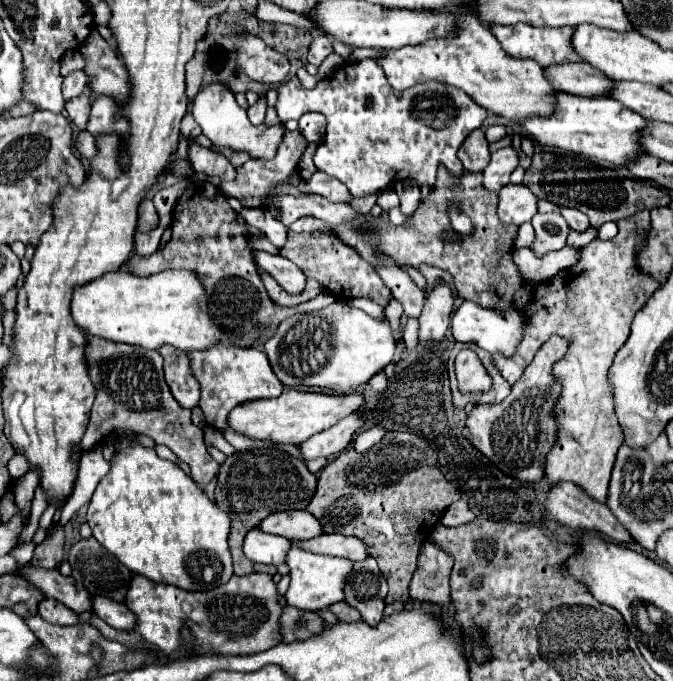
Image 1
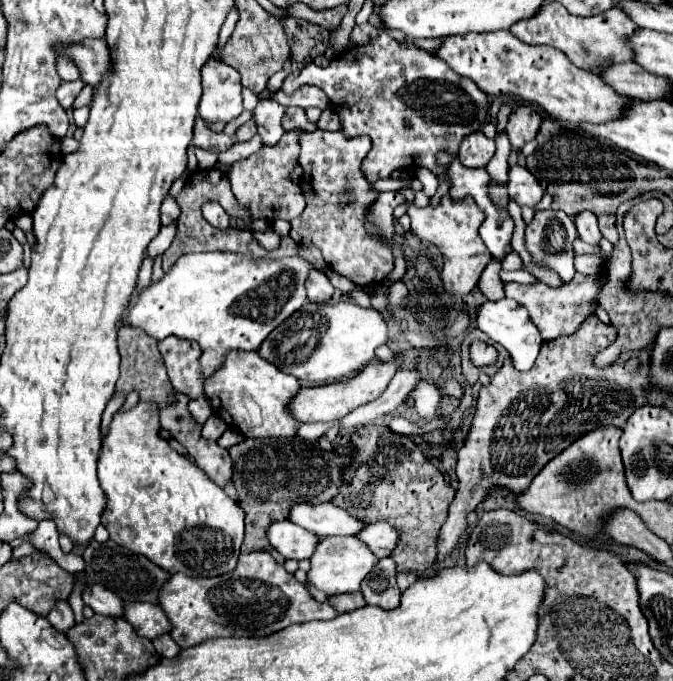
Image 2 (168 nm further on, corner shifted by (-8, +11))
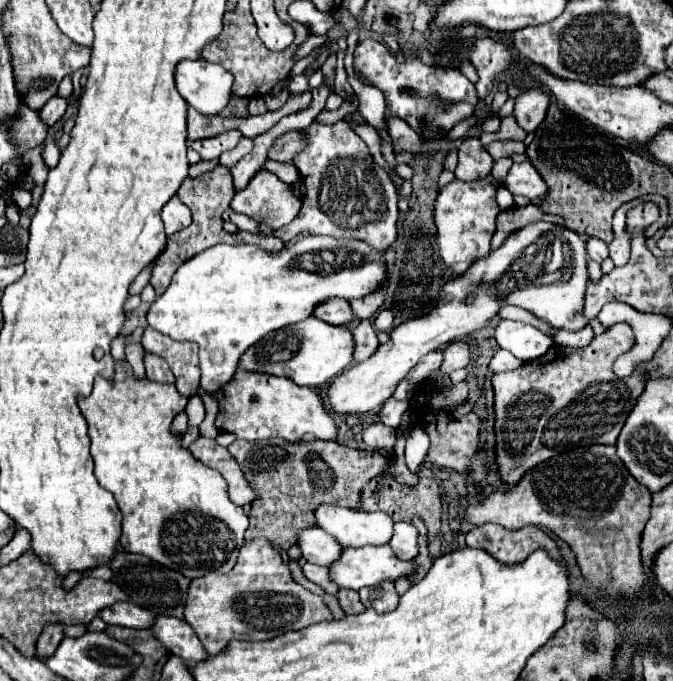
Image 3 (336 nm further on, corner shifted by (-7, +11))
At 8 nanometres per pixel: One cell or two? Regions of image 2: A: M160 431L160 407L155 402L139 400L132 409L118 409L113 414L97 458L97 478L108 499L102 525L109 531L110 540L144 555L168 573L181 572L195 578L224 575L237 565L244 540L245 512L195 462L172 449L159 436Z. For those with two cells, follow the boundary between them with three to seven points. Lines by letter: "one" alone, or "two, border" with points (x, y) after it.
A: one

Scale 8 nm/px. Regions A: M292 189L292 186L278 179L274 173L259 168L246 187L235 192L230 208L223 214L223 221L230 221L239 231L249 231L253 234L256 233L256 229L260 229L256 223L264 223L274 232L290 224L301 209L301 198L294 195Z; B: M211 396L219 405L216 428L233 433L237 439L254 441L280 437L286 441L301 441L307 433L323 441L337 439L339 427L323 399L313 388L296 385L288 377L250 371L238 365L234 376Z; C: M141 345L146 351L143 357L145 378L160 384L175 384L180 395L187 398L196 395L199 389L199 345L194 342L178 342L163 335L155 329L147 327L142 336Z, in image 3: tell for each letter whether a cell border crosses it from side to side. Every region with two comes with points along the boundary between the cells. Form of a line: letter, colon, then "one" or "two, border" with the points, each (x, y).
A: two, border (230, 208), (238, 213), (246, 214), (255, 223)
B: one
C: two, border (146, 351), (157, 354), (165, 361), (174, 377), (175, 383)

